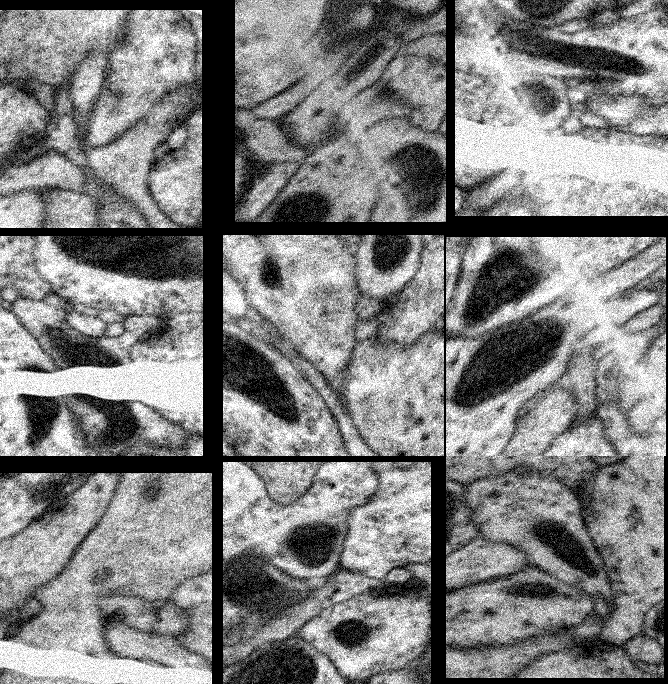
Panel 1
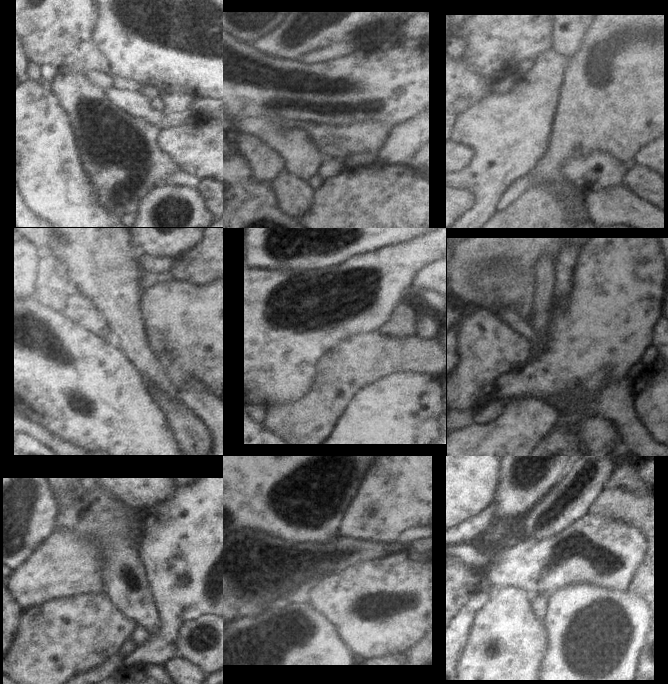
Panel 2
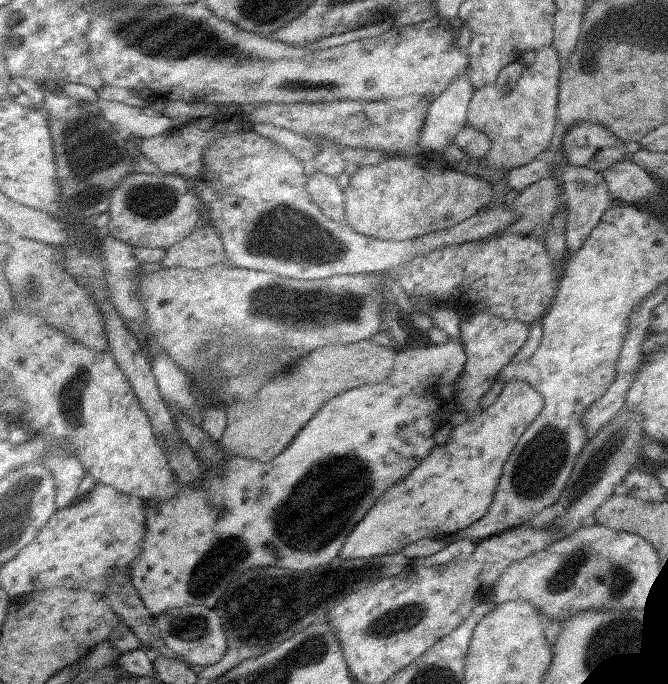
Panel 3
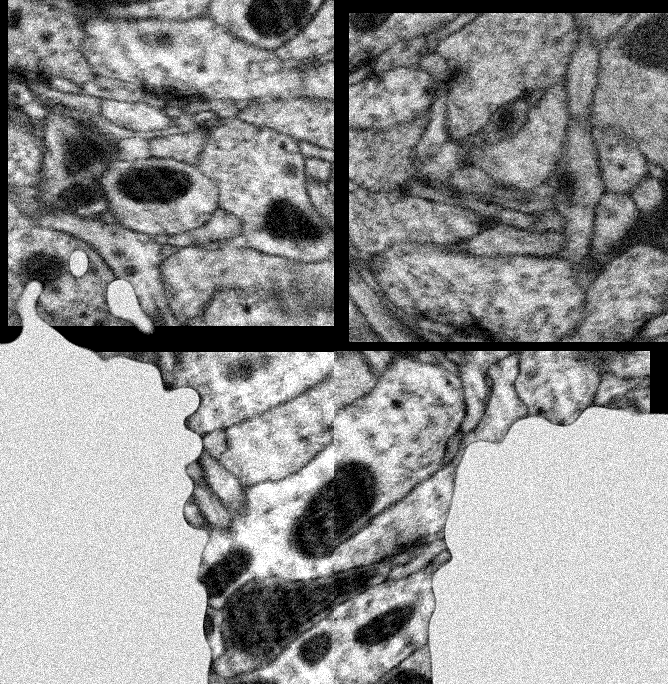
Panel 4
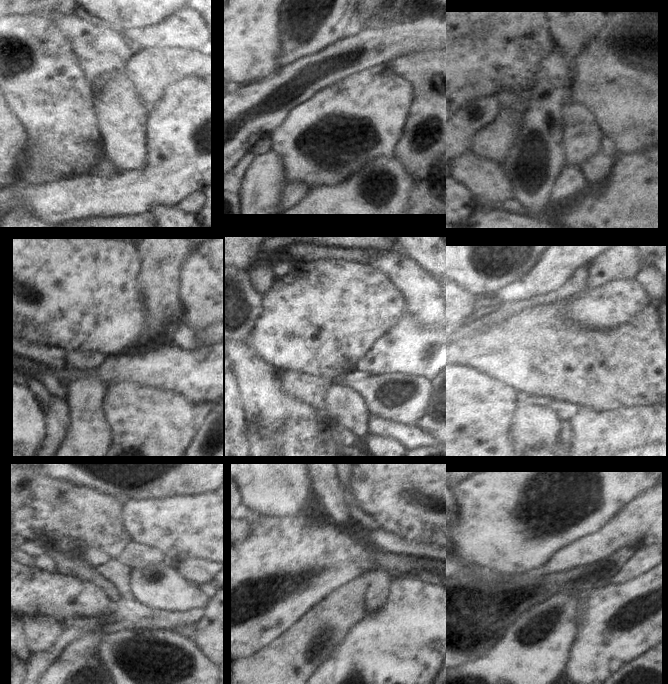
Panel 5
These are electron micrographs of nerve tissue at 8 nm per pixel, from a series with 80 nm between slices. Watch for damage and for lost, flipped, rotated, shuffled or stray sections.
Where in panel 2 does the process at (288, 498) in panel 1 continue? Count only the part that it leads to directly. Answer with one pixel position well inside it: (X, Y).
(356, 363)

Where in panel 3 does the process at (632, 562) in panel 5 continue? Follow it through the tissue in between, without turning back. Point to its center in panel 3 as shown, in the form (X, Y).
(578, 355)

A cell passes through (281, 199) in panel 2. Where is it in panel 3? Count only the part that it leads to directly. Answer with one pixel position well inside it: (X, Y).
(325, 192)

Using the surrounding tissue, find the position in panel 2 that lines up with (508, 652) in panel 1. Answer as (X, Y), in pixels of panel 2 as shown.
(65, 675)

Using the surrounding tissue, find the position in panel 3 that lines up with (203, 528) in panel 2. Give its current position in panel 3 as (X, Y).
(192, 514)

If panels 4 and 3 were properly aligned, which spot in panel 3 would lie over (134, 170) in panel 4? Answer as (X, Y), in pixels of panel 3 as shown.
(129, 179)

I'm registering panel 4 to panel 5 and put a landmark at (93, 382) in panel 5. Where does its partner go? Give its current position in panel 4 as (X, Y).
(507, 370)

